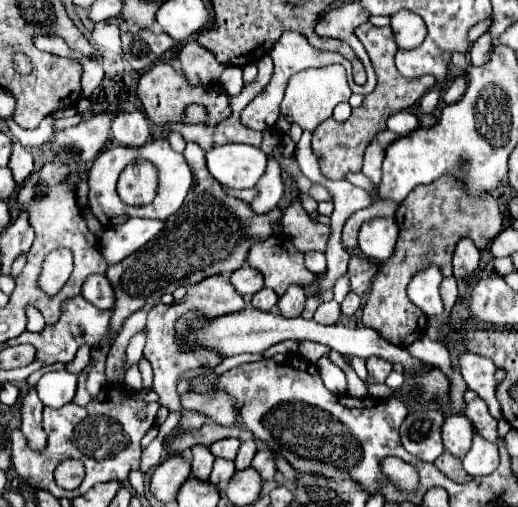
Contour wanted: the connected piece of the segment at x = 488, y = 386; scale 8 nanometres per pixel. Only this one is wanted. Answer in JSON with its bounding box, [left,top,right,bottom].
[460,352,502,420]

